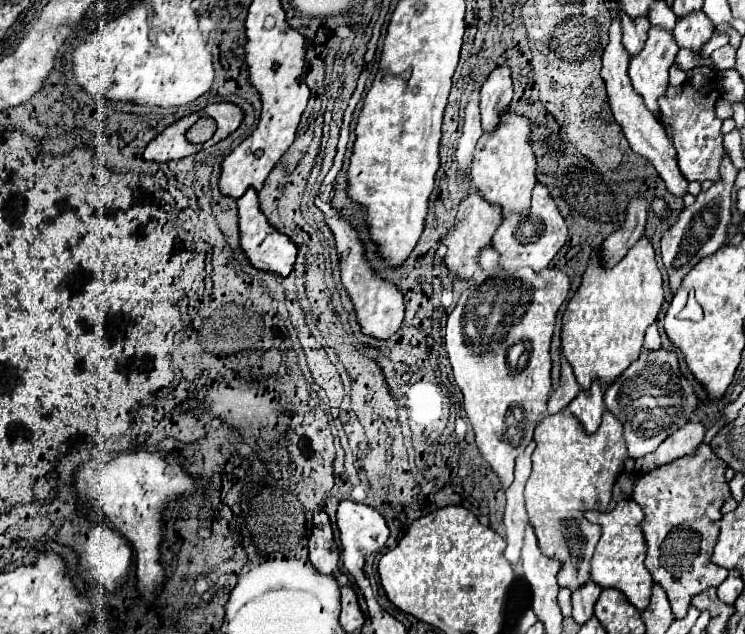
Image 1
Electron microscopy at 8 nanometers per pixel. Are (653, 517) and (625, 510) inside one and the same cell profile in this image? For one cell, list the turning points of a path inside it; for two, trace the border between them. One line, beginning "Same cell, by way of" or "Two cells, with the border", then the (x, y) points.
Two cells, with the border (632, 499), (644, 512), (644, 520), (640, 525), (644, 534), (644, 541), (646, 542), (644, 565), (650, 572), (655, 584)

